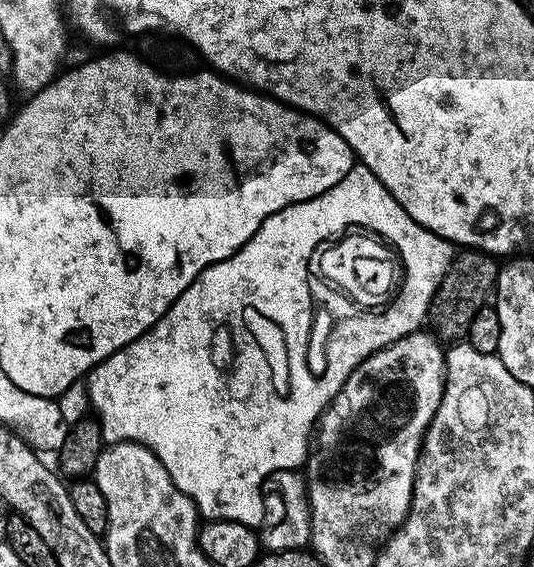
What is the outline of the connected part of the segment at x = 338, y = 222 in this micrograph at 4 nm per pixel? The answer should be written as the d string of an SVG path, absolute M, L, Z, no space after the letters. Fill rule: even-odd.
M355 165L347 173L347 177L343 177L339 185L327 189L327 193L311 197L302 203L292 203L279 213L267 217L267 221L259 225L257 232L235 254L203 269L203 273L195 277L195 281L169 306L165 316L150 331L144 331L138 339L131 341L126 347L120 347L114 355L108 355L89 372L89 399L97 410L95 418L101 424L102 440L106 444L142 443L144 447L151 449L155 457L163 461L163 469L167 469L174 485L197 506L198 516L209 521L239 521L248 527L260 528L267 517L265 503L261 500L261 482L268 480L277 470L297 469L300 468L300 463L302 466L306 462L311 450L311 436L321 412L337 396L354 367L360 365L367 356L390 347L405 335L412 335L426 322L429 303L439 281L443 281L447 269L453 264L454 254L454 244L417 224L405 212L403 205L395 201L383 181L379 181L379 177L371 173L371 169ZM313 307L353 307L353 315L345 315L329 327L329 336L325 339L325 368L321 375L313 375L309 368L309 334L313 331Z

